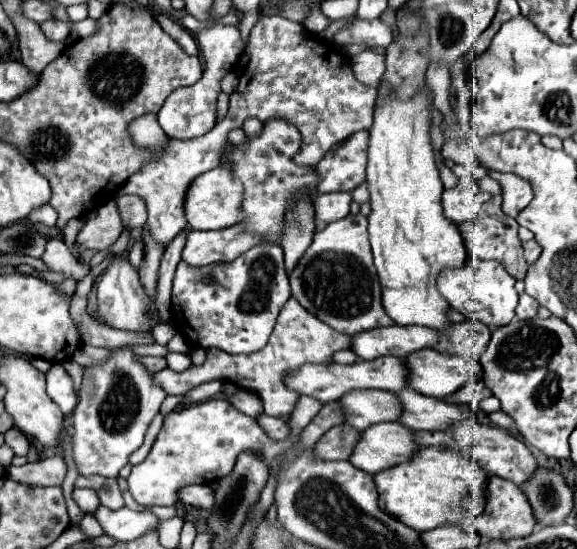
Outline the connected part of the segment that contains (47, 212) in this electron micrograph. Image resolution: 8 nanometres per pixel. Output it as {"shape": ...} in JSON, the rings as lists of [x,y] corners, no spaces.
{"shape":[[[49,203],[33,210],[27,217],[27,221],[32,224],[41,223],[48,227],[54,227],[57,222],[58,214]]]}

